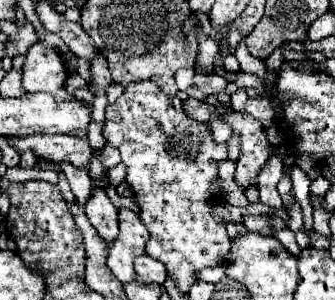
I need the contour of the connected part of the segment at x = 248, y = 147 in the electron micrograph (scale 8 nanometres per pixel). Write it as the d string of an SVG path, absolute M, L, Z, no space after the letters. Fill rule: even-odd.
M230 112L226 120L230 122L232 130L242 138L242 148L240 148L242 154L236 162L234 178L242 188L246 188L248 184L256 182L256 176L264 166L264 158L268 158L270 154L270 142L266 138L262 124L258 124L250 114Z

